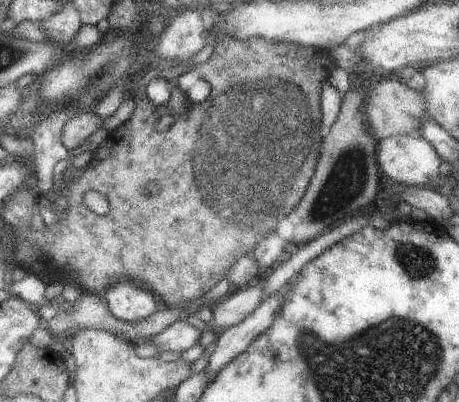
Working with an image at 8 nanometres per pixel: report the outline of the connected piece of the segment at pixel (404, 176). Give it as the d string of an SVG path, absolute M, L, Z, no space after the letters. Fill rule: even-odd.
M396 135L379 139L376 143L374 158L380 172L398 185L425 187L432 178L438 176L440 159L426 140L419 136Z

